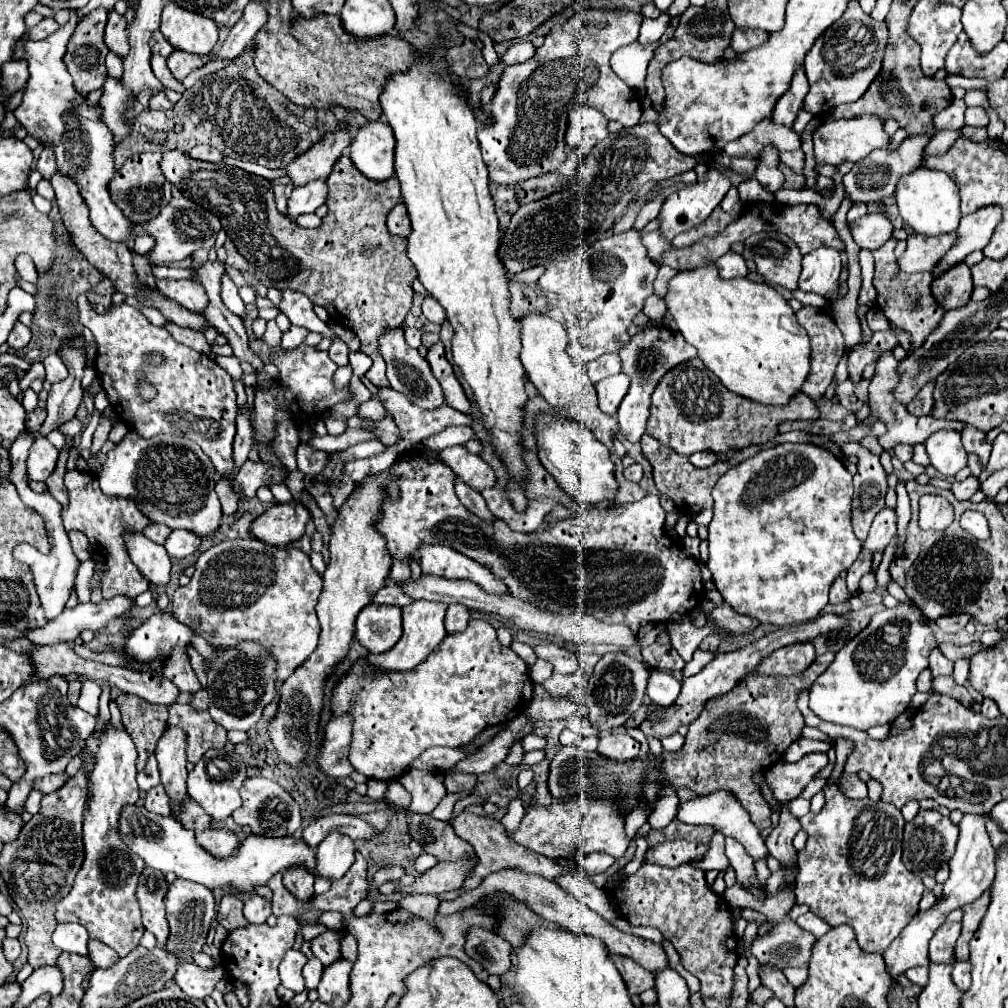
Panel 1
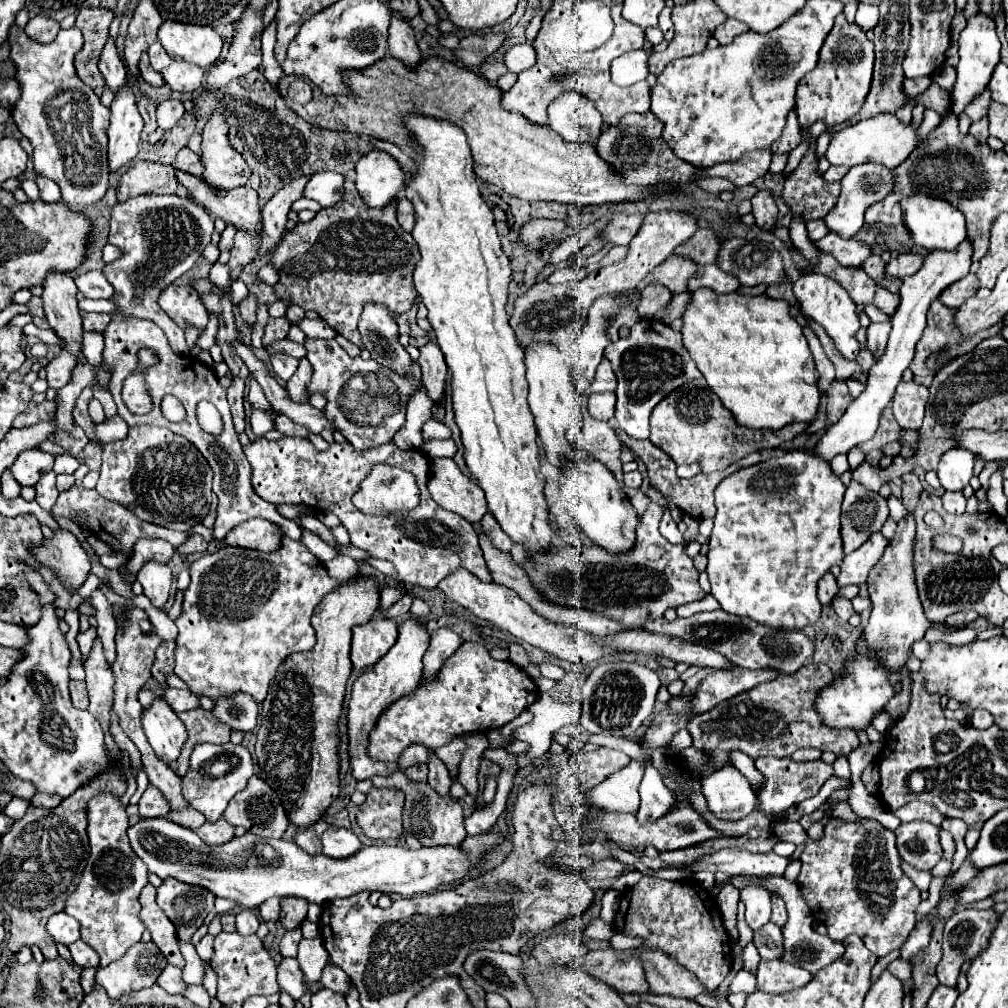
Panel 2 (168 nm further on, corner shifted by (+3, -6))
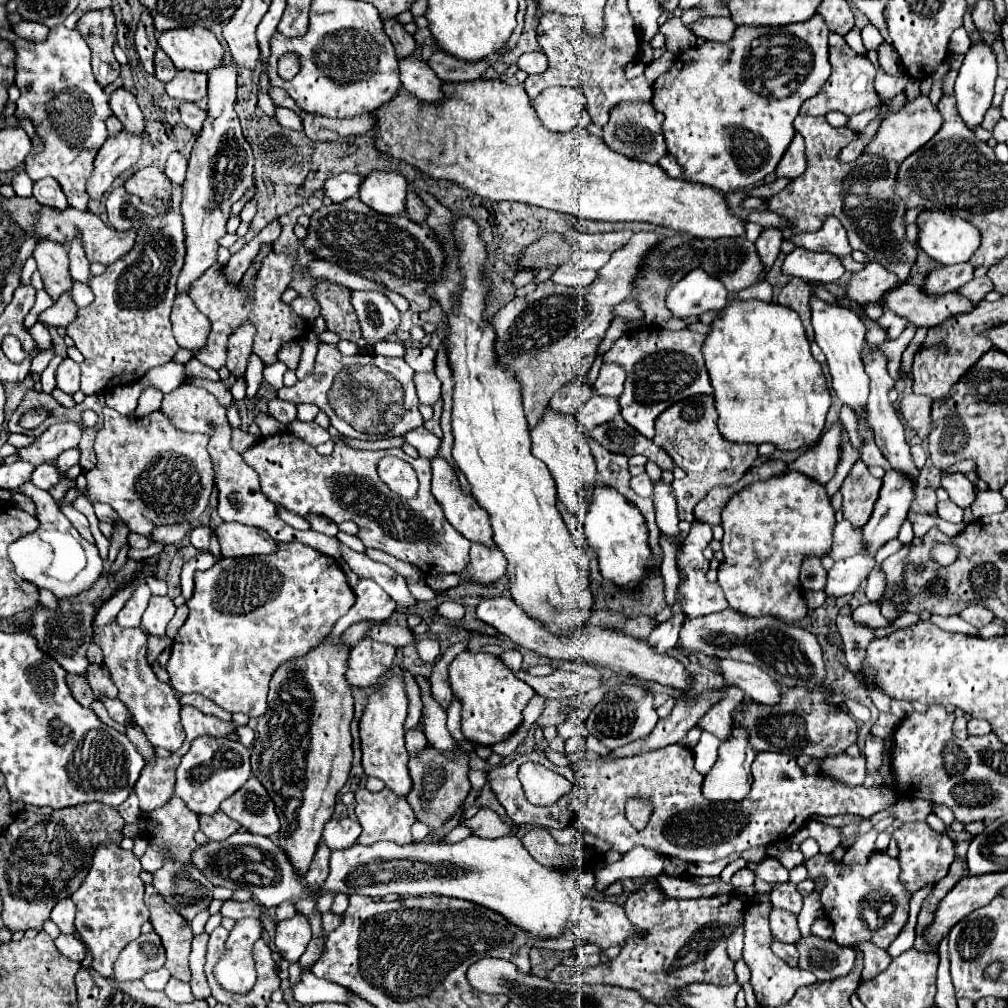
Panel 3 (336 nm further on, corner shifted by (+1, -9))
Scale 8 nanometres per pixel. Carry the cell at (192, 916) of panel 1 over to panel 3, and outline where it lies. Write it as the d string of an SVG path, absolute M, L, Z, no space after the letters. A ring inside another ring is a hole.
M173 795L163 807L157 807L143 815L155 823L155 827L147 833L149 845L161 845L165 851L169 851L169 855L163 857L163 867L153 873L153 887L163 895L163 899L175 911L179 911L179 915L191 921L201 909L207 909L209 903L213 901L211 881L207 881L207 877L191 863L193 851L199 847L193 839L193 835L199 831L197 813L187 809L187 805L179 797Z

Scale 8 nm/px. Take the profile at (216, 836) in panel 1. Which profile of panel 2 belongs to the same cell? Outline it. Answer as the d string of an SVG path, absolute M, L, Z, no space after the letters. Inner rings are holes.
M221 818L217 824L213 822L205 822L199 830L197 830L197 836L205 842L205 844L211 844L211 846L219 846L219 844L225 844L229 840L233 840L233 826L225 822L225 818Z

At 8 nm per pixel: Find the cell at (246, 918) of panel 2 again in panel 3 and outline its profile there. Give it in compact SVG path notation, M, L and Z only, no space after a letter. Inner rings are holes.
M251 917L239 919L231 929L225 941L227 953L213 967L213 975L225 991L243 995L253 989L257 979L253 945L257 939L261 939L261 933L261 921Z

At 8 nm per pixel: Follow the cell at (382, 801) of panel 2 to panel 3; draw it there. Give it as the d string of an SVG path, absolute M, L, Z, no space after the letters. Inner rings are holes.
M359 789L355 793L355 813L357 819L363 827L363 833L359 835L357 843L361 845L373 845L377 841L393 841L397 845L407 845L411 843L411 825L415 823L415 813L411 809L411 805L405 799L397 799L393 795L393 791L383 789L379 793L371 793L369 789Z

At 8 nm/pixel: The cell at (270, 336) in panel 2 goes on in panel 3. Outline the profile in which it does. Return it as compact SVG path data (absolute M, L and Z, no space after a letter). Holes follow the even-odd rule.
M267 253L261 259L261 267L255 273L253 279L253 289L247 291L243 287L243 283L229 283L223 275L223 267L221 263L213 263L209 267L209 271L193 283L189 297L193 299L195 307L209 317L213 329L209 335L209 343L207 347L197 355L197 359L213 369L221 369L226 366L227 359L227 339L229 335L241 327L243 323L253 323L257 333L255 333L255 343L253 343L253 353L265 363L271 365L277 361L277 353L279 349L289 343L289 341L297 341L301 337L307 335L307 321L303 317L299 317L297 313L293 313L291 305L281 301L281 295L285 293L285 289L289 287L293 273L295 273L295 257L291 253Z

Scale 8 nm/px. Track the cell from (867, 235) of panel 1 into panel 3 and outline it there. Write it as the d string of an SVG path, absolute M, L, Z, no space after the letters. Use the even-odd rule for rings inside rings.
M795 249L789 253L783 261L781 271L787 277L799 277L815 283L831 283L845 273L839 257L831 253L813 253L807 249Z

